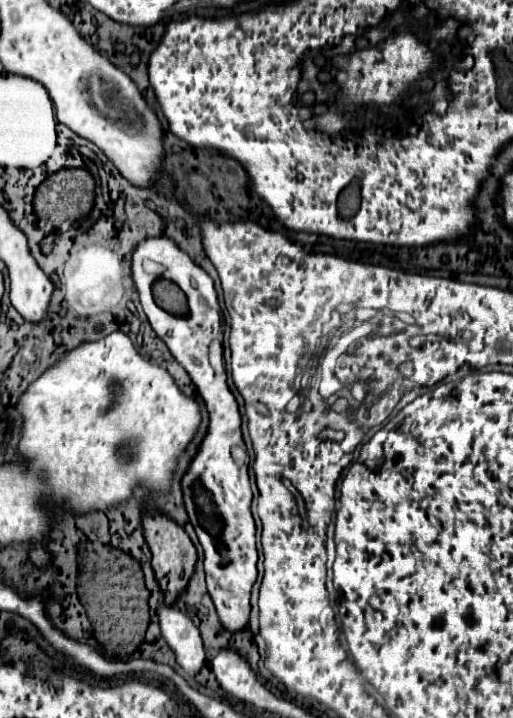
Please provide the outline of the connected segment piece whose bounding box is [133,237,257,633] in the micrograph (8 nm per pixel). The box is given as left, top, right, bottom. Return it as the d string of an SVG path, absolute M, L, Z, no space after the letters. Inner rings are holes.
M153 237L145 239L133 251L133 279L141 297L143 311L157 333L159 339L169 347L173 357L185 367L191 375L191 381L197 385L207 409L209 409L209 433L193 457L193 463L183 477L183 491L193 491L195 485L201 485L209 495L215 507L215 517L221 523L217 535L211 535L201 521L199 507L189 507L191 523L197 531L197 537L205 551L205 573L207 573L207 589L211 601L217 609L221 625L231 633L241 633L249 623L251 611L251 587L257 579L256 526L251 515L251 485L247 475L247 459L241 465L239 459L233 459L233 447L245 451L243 435L241 435L241 415L233 393L227 387L227 375L217 375L207 357L207 347L213 339L223 339L221 325L221 307L217 301L217 293L213 287L213 279L197 267L187 253L183 253L171 239ZM157 279L169 279L177 283L189 301L189 317L173 317L153 301L153 283Z

